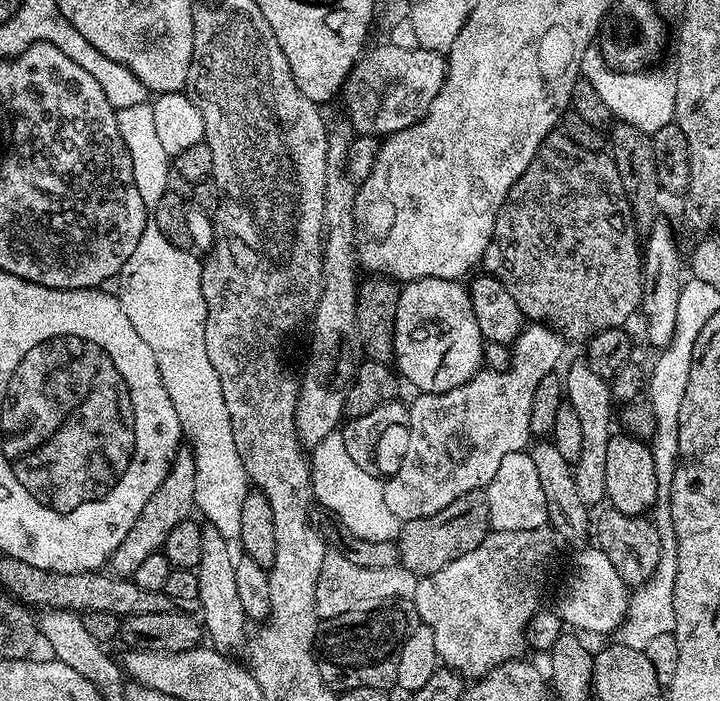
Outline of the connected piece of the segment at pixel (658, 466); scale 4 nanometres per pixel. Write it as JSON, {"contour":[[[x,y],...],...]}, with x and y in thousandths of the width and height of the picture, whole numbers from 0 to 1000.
{"contour":[[[908,514],[897,542],[897,566],[906,576],[911,596],[910,619],[903,629],[903,642],[904,652],[908,653],[910,682],[914,686],[914,705],[906,729],[906,743],[915,762],[915,802],[904,825],[876,846],[872,854],[871,876],[856,902],[860,917],[889,929],[894,929],[899,917],[904,912],[910,912],[910,907],[935,903],[939,893],[936,832],[940,823],[940,776],[935,740],[931,735],[929,710],[936,670],[940,668],[942,589],[947,582],[947,569],[953,562],[958,531],[928,531],[928,536],[922,536],[922,553],[917,553],[917,548],[911,548],[911,536],[917,536],[917,531],[922,531],[922,525],[917,525],[917,518]]]}

